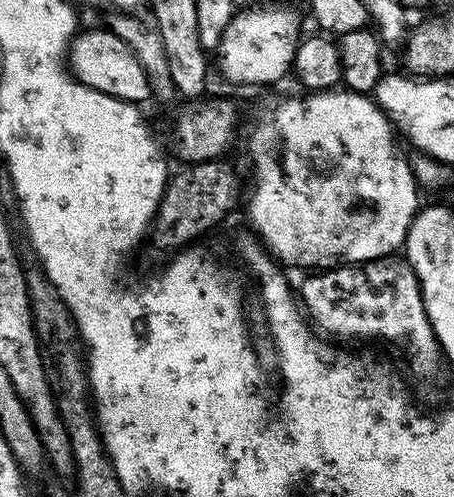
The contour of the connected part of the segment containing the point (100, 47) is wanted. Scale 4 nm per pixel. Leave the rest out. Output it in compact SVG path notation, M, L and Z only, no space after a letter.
M101 28L94 32L81 30L73 37L67 53L67 64L72 75L87 87L120 100L142 102L150 99L149 83L145 80L145 72L135 54L131 54L129 47L114 32Z

